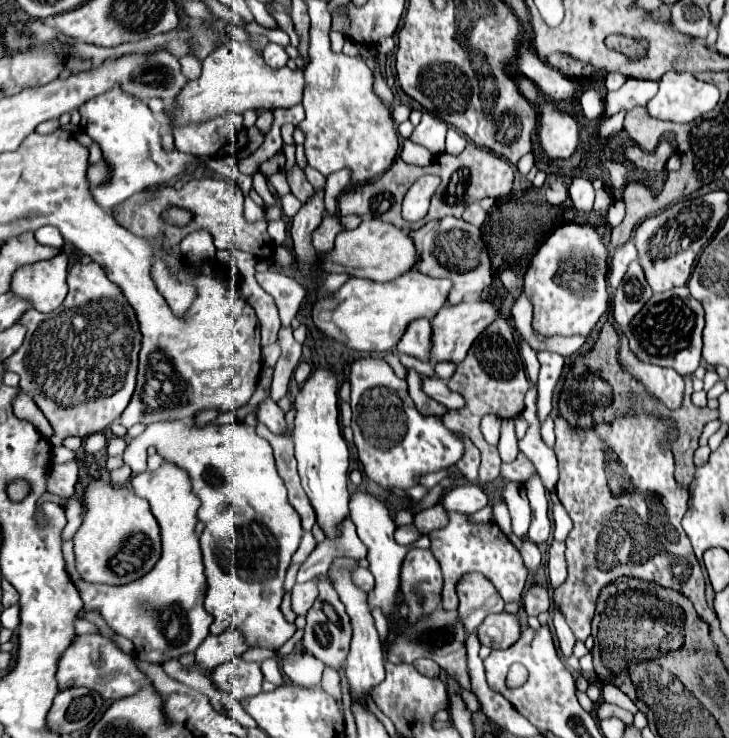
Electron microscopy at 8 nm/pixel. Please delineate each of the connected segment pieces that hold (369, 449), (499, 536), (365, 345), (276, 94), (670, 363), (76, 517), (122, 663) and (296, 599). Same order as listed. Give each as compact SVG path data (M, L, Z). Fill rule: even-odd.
M361 358L351 368L351 428L353 442L365 474L385 492L409 490L429 472L455 466L465 452L465 442L445 428L437 416L423 416L407 392L407 382L397 378L381 358Z
M449 512L449 524L441 530L431 532L431 552L435 554L437 562L443 570L443 608L445 610L457 610L459 596L457 596L457 584L465 574L479 572L483 574L499 592L499 596L505 602L517 600L521 604L521 592L527 580L527 570L523 564L521 554L515 550L515 546L507 540L497 524L469 524L467 516Z
M419 270L407 272L391 282L351 278L341 286L341 290L335 292L331 300L315 304L313 320L321 332L347 344L349 348L365 350L369 354L393 352L413 320L433 320L433 316L437 316L437 312L447 304L451 288L451 280L433 278Z
M235 38L225 40L217 46L203 62L203 72L199 80L189 82L179 92L179 110L177 122L201 122L215 116L223 116L229 112L243 114L245 110L277 110L291 108L301 104L305 92L305 76L303 68L271 68L265 64L263 56L257 54L249 44L239 42Z
M687 286L653 294L649 304L645 304L645 310L641 310L629 326L629 346L633 348L633 352L637 352L637 356L641 356L641 360L657 366L667 366L681 376L689 376L701 364L701 332L705 322L703 316L703 306L691 296Z
M69 500L69 504L67 504L67 526L65 526L65 530L63 530L63 540L71 540L73 538L73 534L77 532L77 528L81 526L81 514L83 514L83 506L81 506L81 502L79 500Z
M101 634L77 636L77 640L73 640L73 644L65 650L65 656L61 656L59 660L57 682L59 690L71 686L85 686L89 690L99 692L105 700L119 700L121 696L133 696L141 688L153 686L151 678L135 666L133 656L123 654L111 640L107 640Z
M315 580L305 582L305 584L295 584L291 590L291 608L297 616L307 616L313 600L317 596Z

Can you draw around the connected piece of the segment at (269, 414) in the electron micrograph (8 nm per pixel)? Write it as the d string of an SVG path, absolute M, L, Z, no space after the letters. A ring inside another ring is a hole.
M267 398L259 404L259 410L257 410L259 422L263 422L275 434L281 434L281 428L285 428L285 418L283 416L285 416L283 410L271 398Z

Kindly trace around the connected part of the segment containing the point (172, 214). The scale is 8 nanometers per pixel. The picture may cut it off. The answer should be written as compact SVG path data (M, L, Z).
M169 208L169 212L165 212L165 216L171 220L171 222L175 222L175 224L187 224L189 220L191 220L191 214L189 212L185 212L185 210L177 210L177 208Z

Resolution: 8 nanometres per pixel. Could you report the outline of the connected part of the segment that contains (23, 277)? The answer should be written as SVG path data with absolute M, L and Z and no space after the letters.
M59 254L53 260L19 268L13 276L11 292L33 300L33 308L39 312L57 310L67 296L67 256Z

